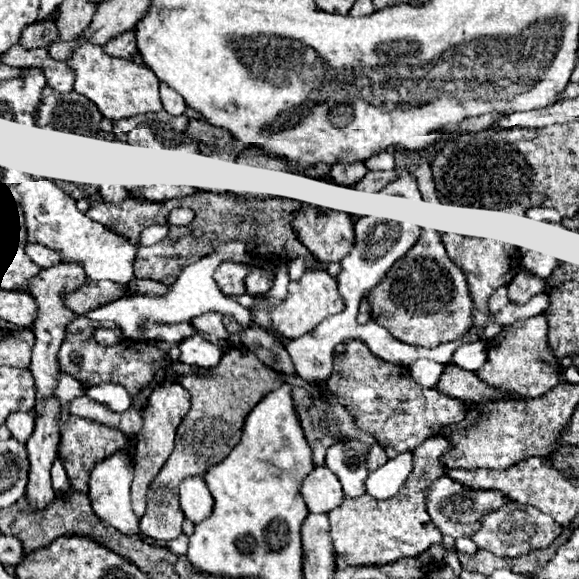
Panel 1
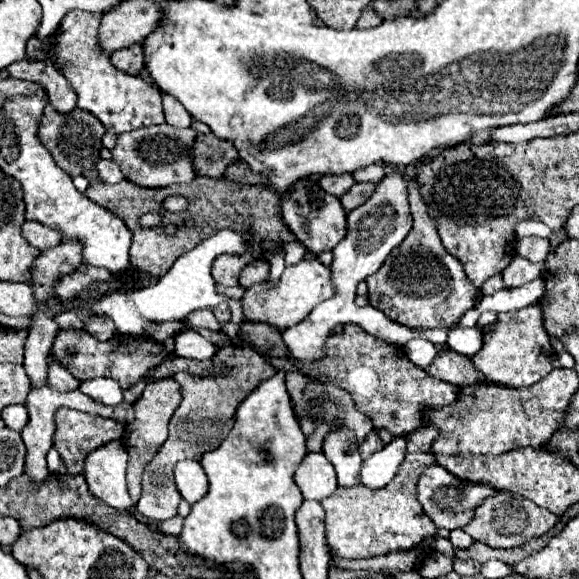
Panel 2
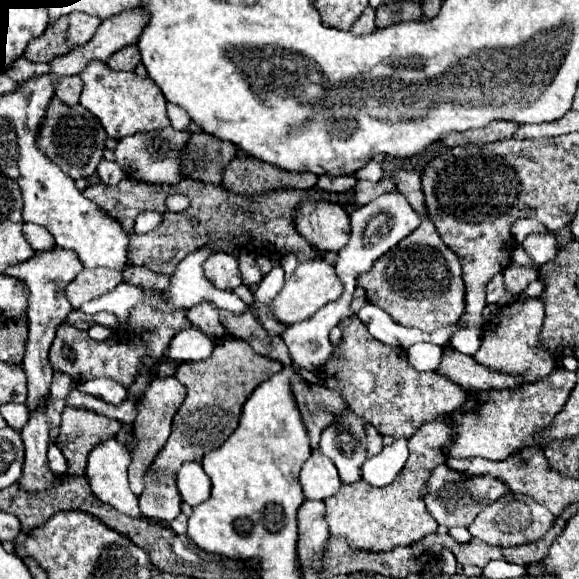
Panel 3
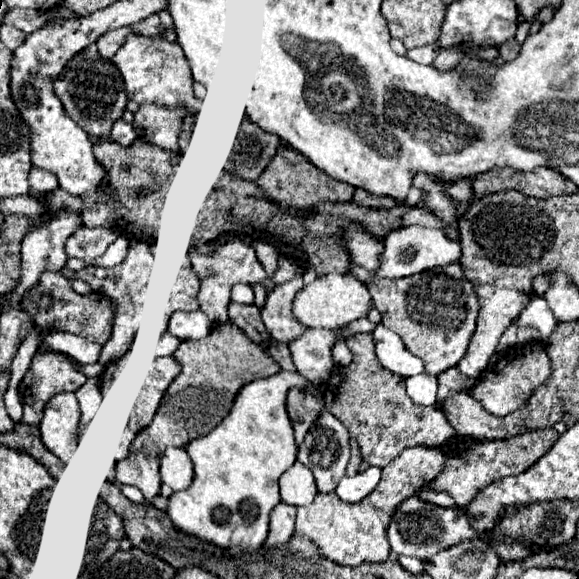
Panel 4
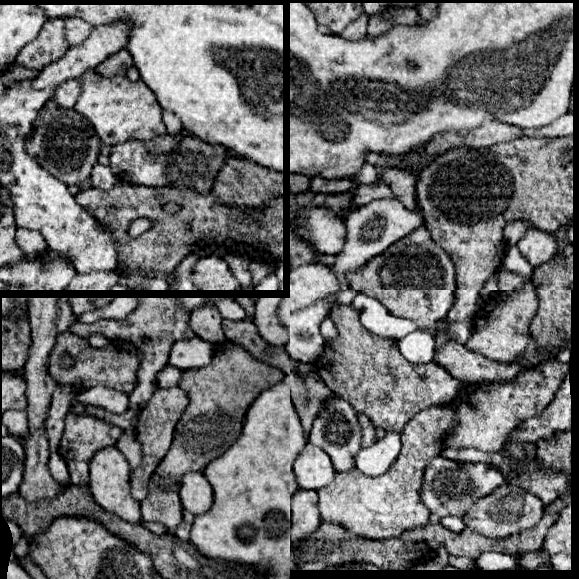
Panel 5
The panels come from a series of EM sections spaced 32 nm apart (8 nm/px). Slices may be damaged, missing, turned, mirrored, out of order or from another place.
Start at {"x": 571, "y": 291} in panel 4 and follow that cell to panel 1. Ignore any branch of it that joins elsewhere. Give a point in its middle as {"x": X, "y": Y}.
{"x": 542, "y": 262}

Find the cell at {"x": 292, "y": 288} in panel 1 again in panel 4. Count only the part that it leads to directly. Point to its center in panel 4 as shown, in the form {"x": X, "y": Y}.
{"x": 335, "y": 301}

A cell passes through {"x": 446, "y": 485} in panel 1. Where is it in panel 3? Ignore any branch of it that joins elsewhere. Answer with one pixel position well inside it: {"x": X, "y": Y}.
{"x": 454, "y": 500}

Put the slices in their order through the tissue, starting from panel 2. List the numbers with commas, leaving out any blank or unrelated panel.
2, 1, 3, 5, 4

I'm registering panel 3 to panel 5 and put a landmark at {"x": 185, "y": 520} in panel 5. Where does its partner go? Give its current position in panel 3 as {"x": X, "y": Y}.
{"x": 184, "y": 512}

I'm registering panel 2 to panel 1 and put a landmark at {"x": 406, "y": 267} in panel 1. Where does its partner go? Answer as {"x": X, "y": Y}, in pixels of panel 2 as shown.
{"x": 401, "y": 254}

